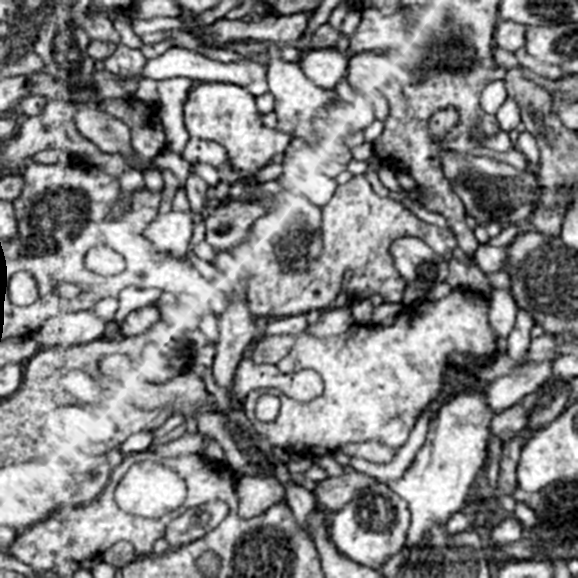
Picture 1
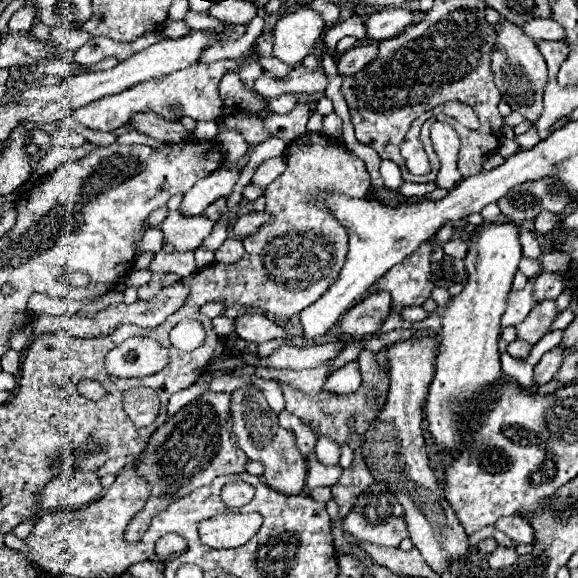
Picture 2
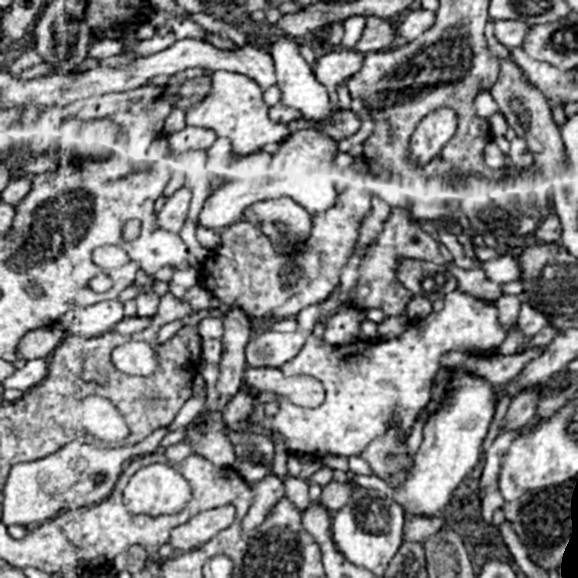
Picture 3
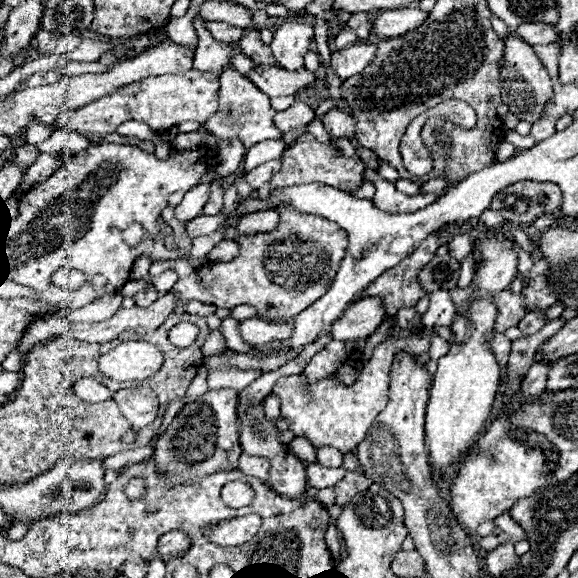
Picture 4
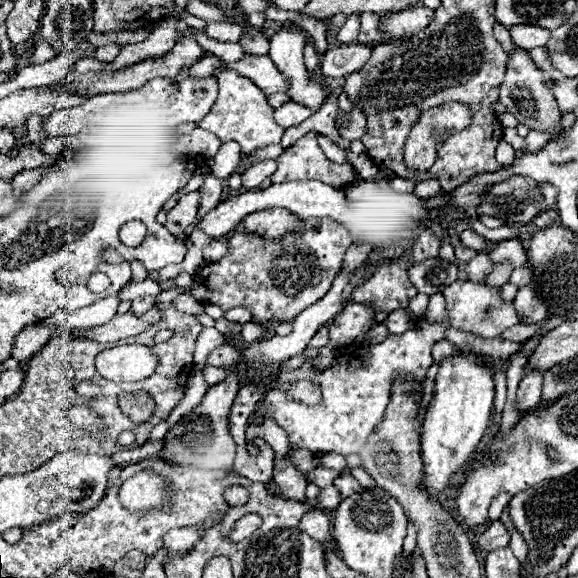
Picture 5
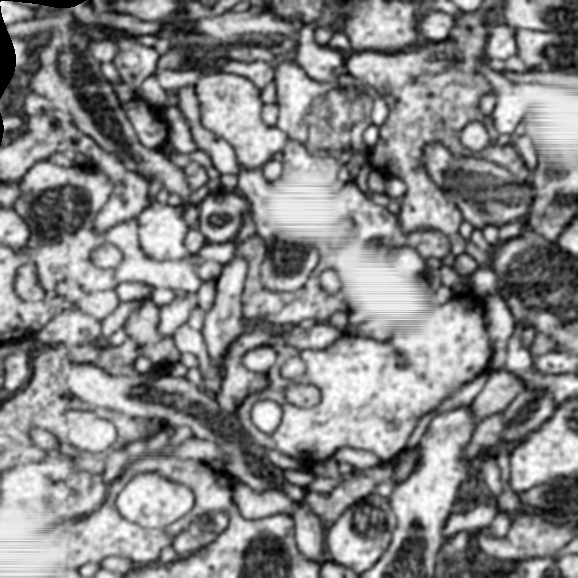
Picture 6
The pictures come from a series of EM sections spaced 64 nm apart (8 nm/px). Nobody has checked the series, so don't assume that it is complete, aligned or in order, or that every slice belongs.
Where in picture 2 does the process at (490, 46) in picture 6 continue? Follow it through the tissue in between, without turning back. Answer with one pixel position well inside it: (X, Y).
(542, 30)

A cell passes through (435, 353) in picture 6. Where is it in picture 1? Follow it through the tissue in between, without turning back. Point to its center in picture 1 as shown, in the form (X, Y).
(373, 381)

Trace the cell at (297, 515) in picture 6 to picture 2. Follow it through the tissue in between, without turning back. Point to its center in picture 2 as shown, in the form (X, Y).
(255, 424)

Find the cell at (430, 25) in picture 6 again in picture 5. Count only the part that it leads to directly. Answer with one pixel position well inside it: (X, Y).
(409, 23)

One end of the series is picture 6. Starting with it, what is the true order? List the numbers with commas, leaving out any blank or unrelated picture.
6, 1, 3, 5, 4, 2

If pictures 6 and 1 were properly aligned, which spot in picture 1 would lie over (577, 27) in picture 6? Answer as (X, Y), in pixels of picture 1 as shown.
(577, 22)

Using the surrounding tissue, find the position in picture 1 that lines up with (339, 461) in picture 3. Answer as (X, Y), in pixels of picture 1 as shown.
(339, 455)

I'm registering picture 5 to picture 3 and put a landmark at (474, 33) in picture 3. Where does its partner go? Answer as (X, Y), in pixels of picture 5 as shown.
(481, 36)

